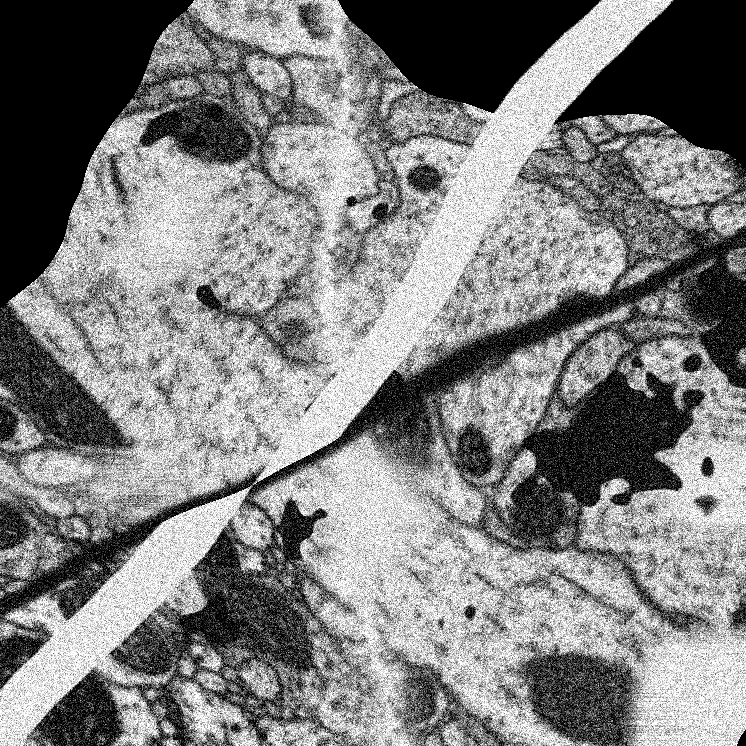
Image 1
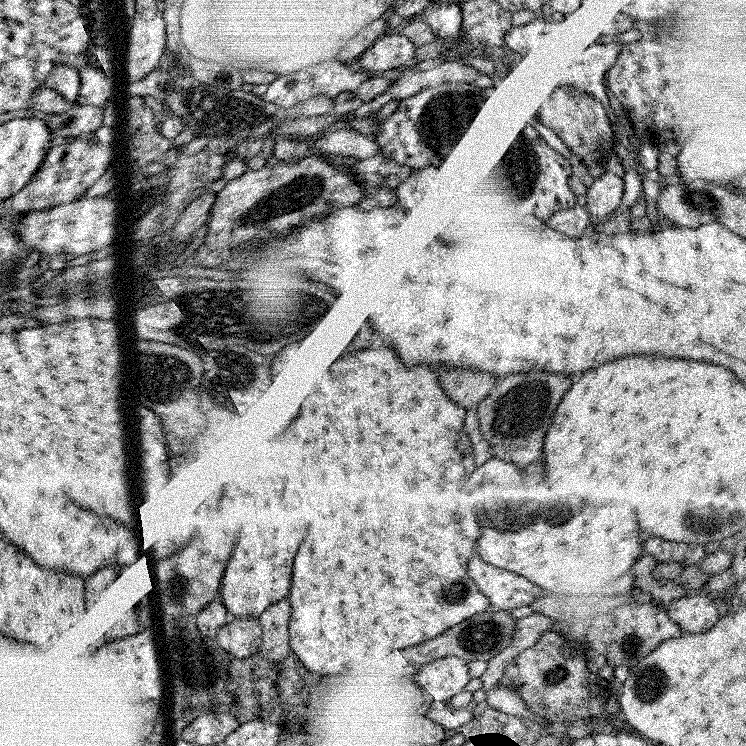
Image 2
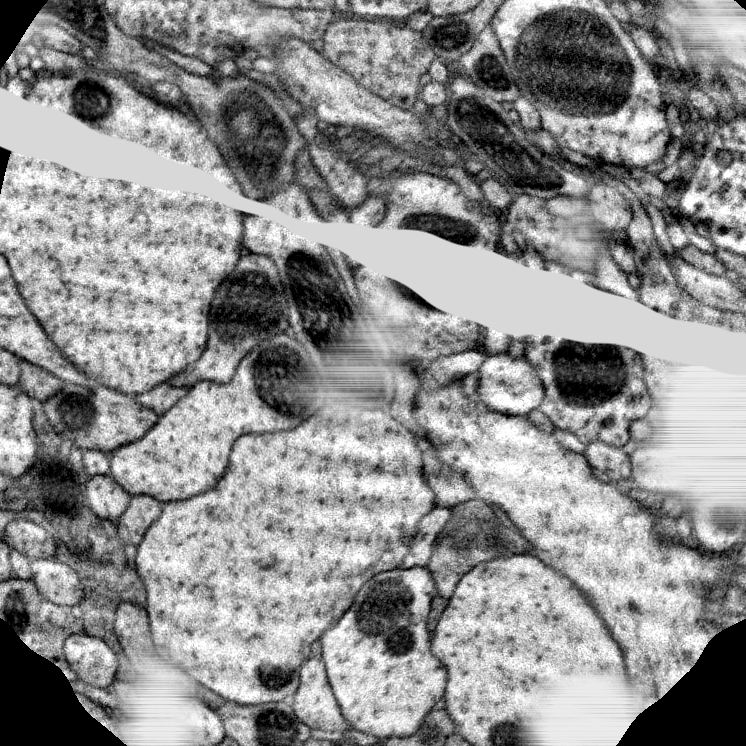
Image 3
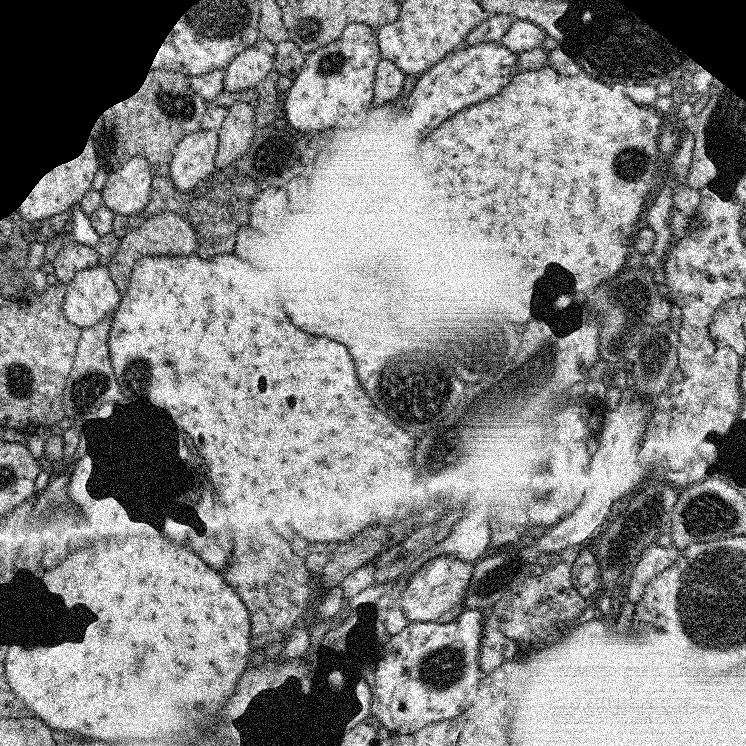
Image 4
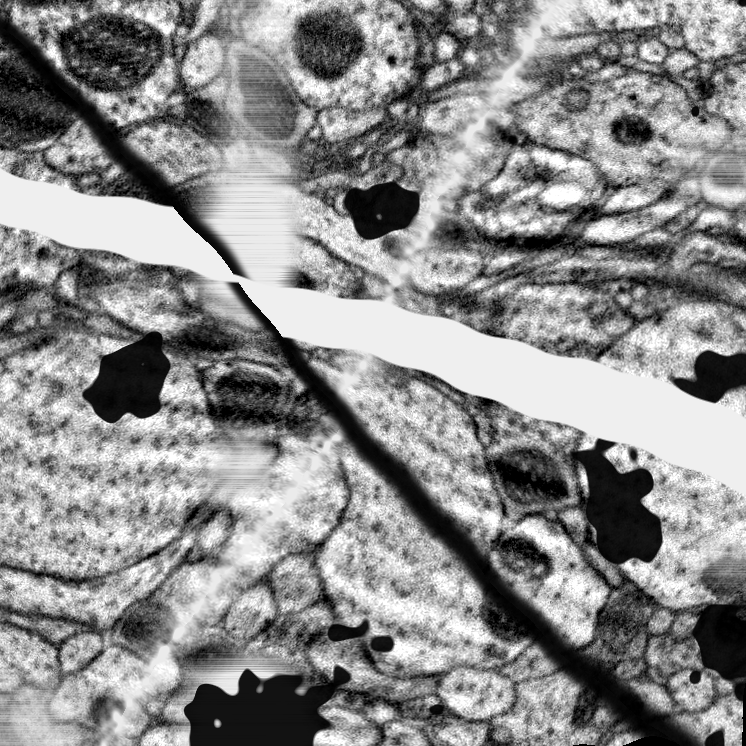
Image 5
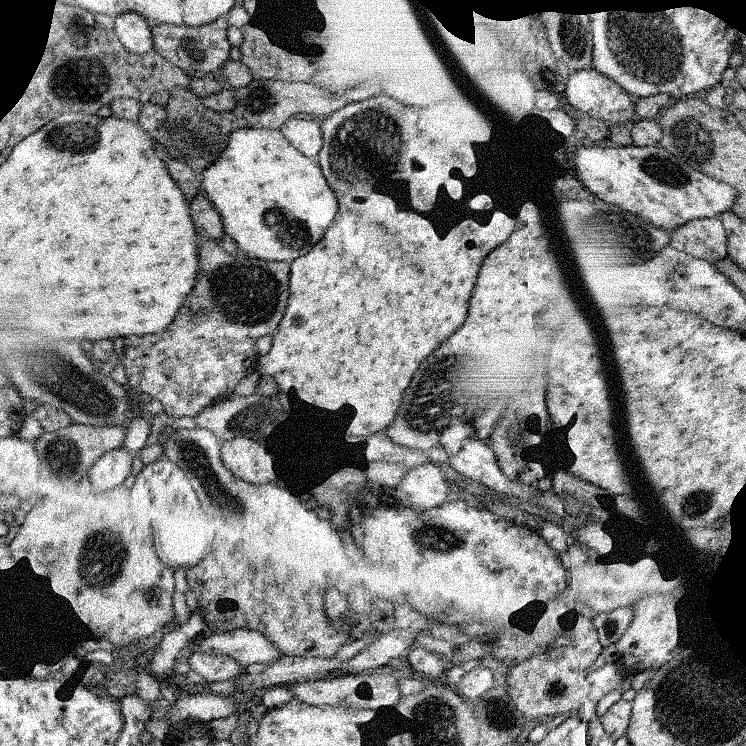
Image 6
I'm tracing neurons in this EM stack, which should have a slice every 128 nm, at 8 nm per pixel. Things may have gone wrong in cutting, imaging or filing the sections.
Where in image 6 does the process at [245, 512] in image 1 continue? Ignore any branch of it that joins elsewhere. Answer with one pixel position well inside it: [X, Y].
[251, 460]

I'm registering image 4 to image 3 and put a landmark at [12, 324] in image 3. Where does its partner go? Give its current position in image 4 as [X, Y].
[429, 100]

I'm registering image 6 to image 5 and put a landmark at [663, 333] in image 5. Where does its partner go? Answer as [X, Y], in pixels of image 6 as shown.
[94, 322]

